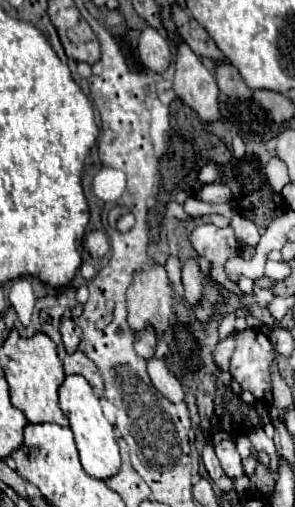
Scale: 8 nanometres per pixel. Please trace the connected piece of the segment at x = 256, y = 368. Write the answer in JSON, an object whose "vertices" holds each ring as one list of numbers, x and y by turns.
{"vertices":[[245,329,237,333,237,349,231,357,231,375,257,399,265,397,265,391,271,387,269,381,269,363,273,357,273,345,269,339,255,329]]}

